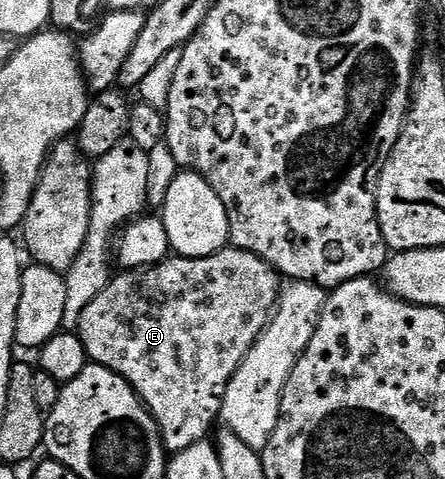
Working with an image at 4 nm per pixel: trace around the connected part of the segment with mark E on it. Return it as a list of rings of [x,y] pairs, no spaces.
[[[231,245],[223,247],[221,251],[210,257],[198,257],[197,259],[169,257],[160,263],[152,264],[151,267],[128,269],[120,274],[108,282],[106,289],[102,289],[102,293],[98,293],[98,297],[94,297],[94,301],[90,301],[90,305],[86,305],[86,309],[82,309],[78,328],[80,340],[91,362],[101,363],[106,369],[118,373],[136,390],[136,394],[140,396],[141,401],[158,425],[165,451],[175,453],[182,449],[190,449],[190,445],[205,442],[209,438],[210,432],[217,426],[222,401],[226,397],[226,389],[230,385],[238,365],[242,365],[246,353],[250,353],[250,349],[256,344],[258,337],[268,328],[272,313],[276,310],[277,303],[280,302],[282,294],[281,276],[262,257]]]

